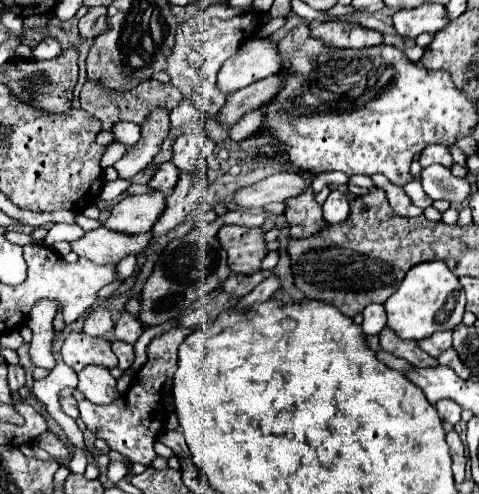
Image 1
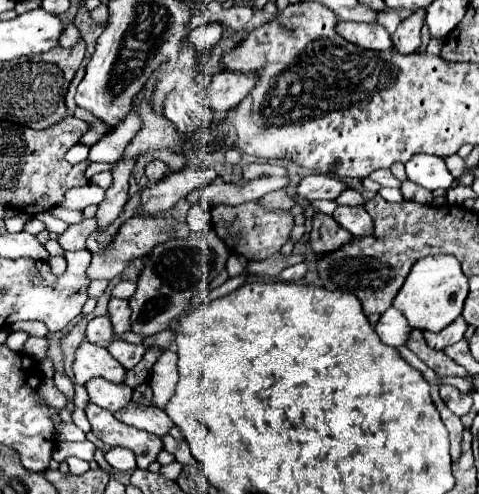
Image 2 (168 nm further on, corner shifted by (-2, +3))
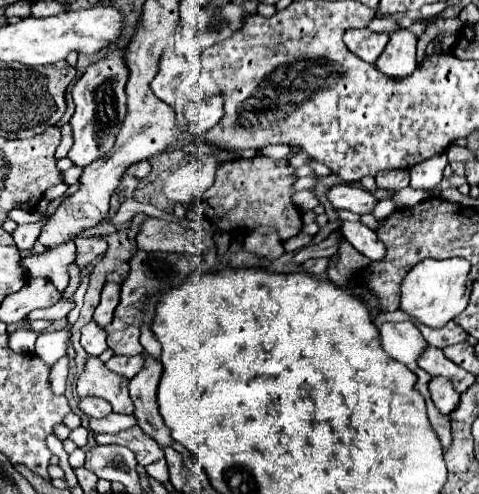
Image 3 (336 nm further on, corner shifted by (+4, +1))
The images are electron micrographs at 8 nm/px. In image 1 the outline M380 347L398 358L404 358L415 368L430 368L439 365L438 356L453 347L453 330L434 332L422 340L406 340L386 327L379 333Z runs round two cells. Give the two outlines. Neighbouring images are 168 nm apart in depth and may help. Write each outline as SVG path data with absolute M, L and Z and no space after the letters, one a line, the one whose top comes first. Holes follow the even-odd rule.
M390 327L384 328L382 333L379 333L379 338L379 344L383 350L398 358L404 358L415 368L430 368L439 365L438 359L427 355L419 348L417 340L399 338Z
M453 330L434 332L429 338L417 340L417 343L423 352L437 359L442 352L453 347Z

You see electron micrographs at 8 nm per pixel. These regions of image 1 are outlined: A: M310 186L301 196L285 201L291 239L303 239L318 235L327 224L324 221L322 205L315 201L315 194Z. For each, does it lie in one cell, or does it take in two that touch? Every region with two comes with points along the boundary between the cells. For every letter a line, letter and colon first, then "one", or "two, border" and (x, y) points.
A: one

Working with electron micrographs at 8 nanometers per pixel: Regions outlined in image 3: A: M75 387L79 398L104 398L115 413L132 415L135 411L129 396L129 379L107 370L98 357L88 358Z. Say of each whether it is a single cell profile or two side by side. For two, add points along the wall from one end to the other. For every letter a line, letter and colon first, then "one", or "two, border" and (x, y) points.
A: one

